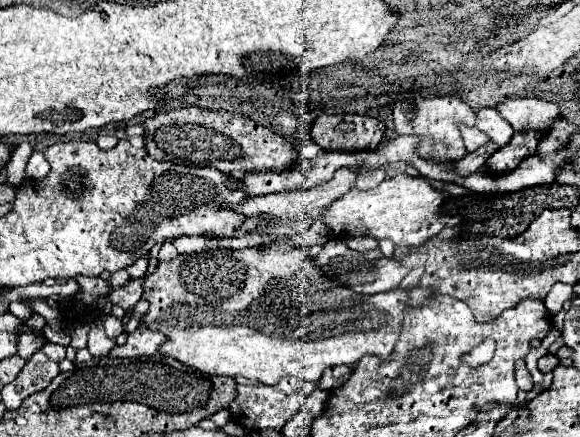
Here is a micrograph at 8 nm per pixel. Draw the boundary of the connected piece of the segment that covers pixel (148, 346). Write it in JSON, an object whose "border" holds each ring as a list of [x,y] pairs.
{"border":[[[138,326],[134,334],[128,334],[128,342],[124,346],[114,346],[112,352],[108,354],[110,358],[120,358],[120,356],[154,356],[158,352],[158,346],[162,344],[162,334],[152,332],[148,328]]]}

